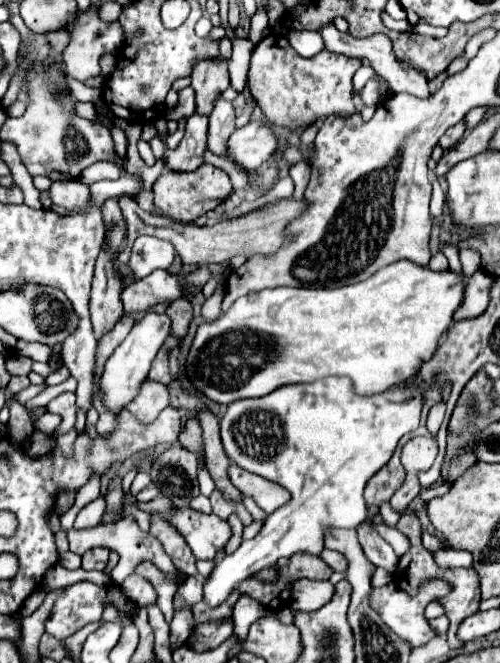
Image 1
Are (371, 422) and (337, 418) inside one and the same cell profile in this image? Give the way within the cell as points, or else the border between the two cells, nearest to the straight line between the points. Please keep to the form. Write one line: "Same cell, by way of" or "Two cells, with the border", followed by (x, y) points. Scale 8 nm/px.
Same cell, by way of (363, 426)

